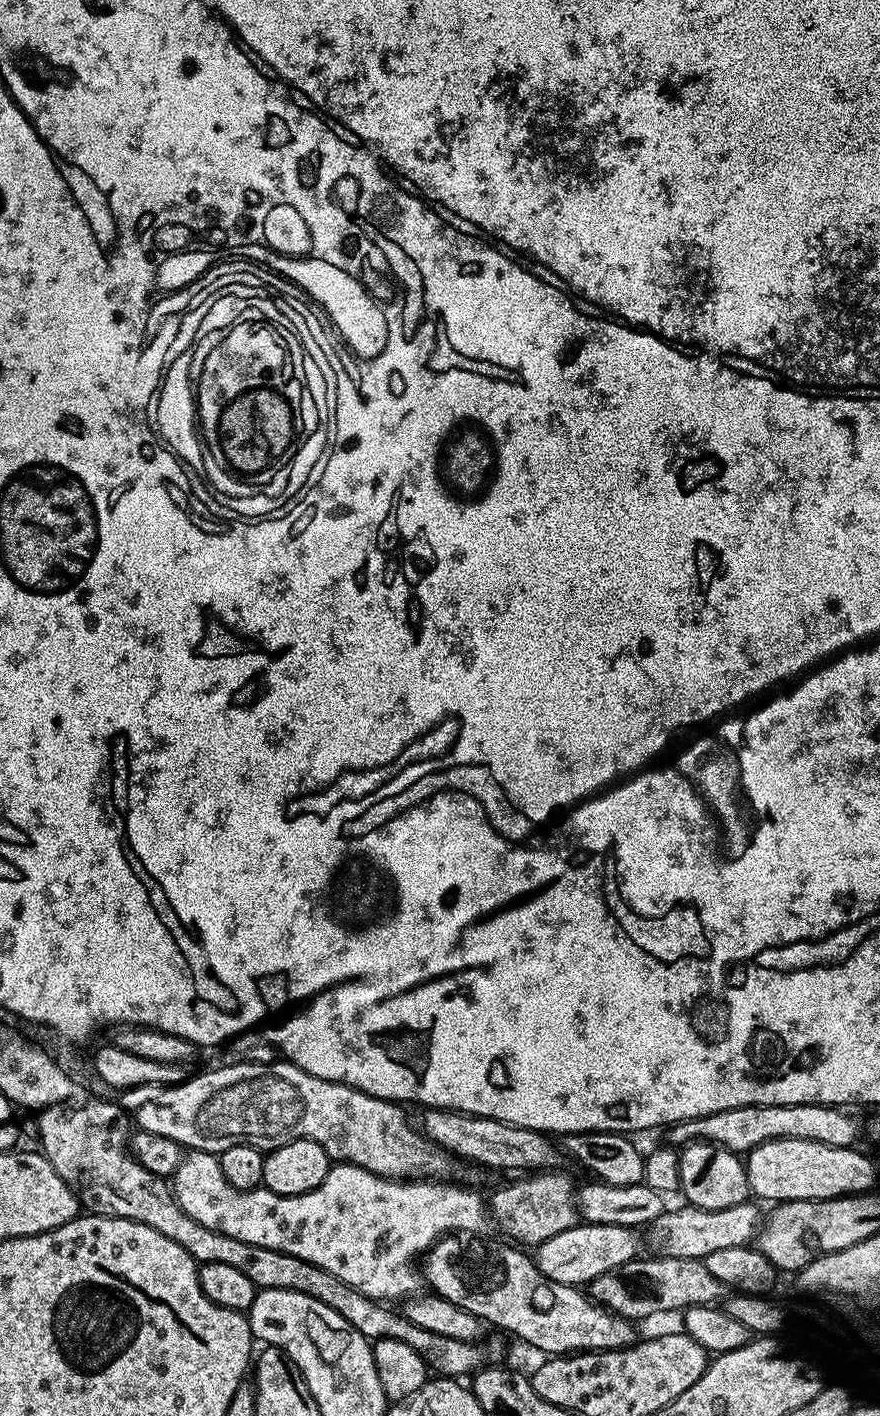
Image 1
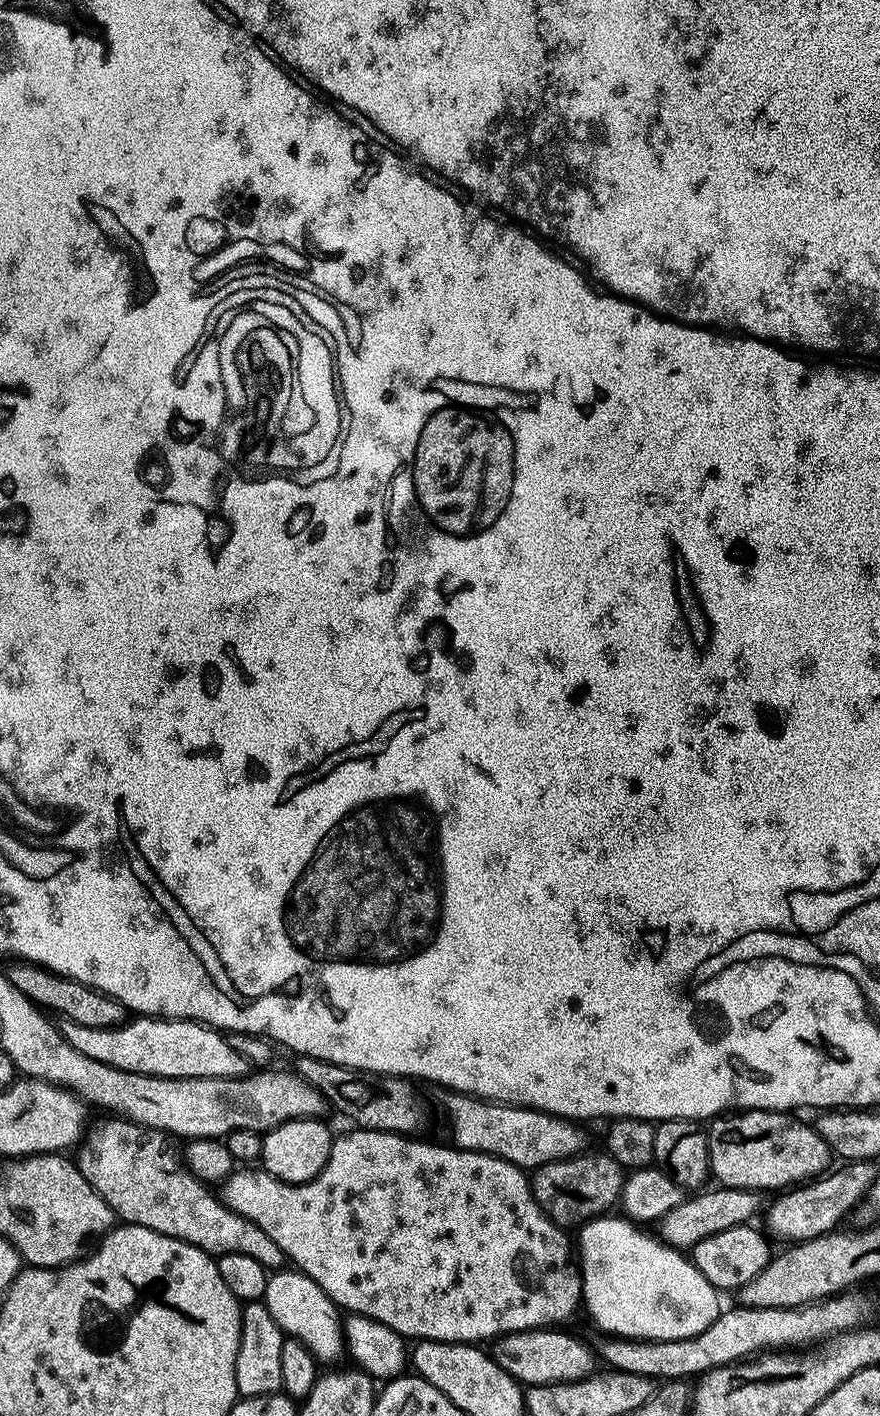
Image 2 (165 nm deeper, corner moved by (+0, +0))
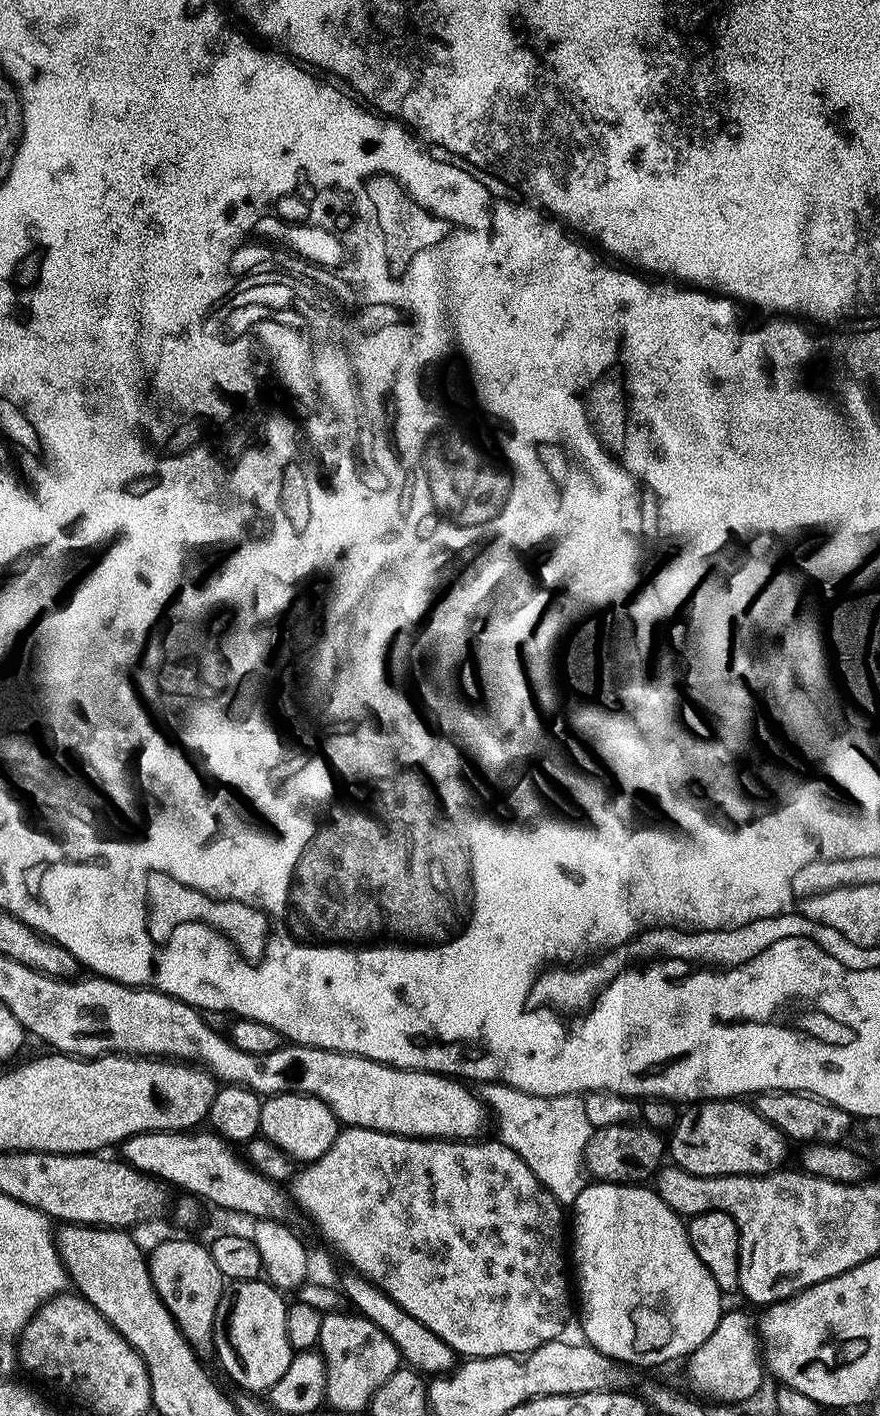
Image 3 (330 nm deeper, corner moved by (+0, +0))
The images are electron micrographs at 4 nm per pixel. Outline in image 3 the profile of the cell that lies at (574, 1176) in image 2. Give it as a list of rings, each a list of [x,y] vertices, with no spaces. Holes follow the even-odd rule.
[[[643,1122],[606,1126],[593,1131],[586,1142],[582,1168],[590,1177],[610,1184],[635,1185],[655,1177],[666,1160],[666,1140],[657,1129]]]

